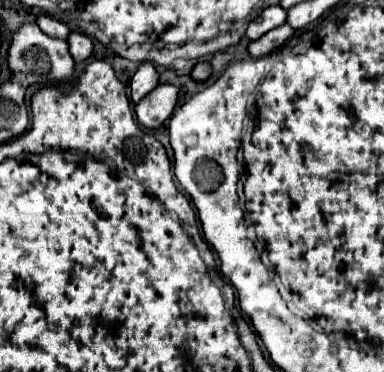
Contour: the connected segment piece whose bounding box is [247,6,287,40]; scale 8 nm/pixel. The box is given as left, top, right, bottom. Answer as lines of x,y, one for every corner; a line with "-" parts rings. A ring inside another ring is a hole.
269,6
269,8
265,8
255,20
249,22
247,38
249,38
249,40
257,40
257,38
261,38
263,34
267,34
269,30
285,24
285,20
287,20
287,12
285,12
281,6

